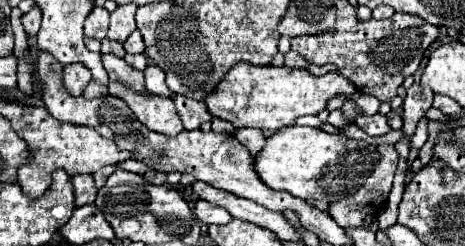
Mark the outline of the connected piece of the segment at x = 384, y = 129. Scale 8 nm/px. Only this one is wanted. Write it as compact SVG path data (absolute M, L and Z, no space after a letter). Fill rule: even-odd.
M358 115L356 121L354 121L360 129L364 129L368 135L382 135L382 133L388 133L390 127L388 127L388 119L386 115L372 115L372 117L364 117L364 115Z

